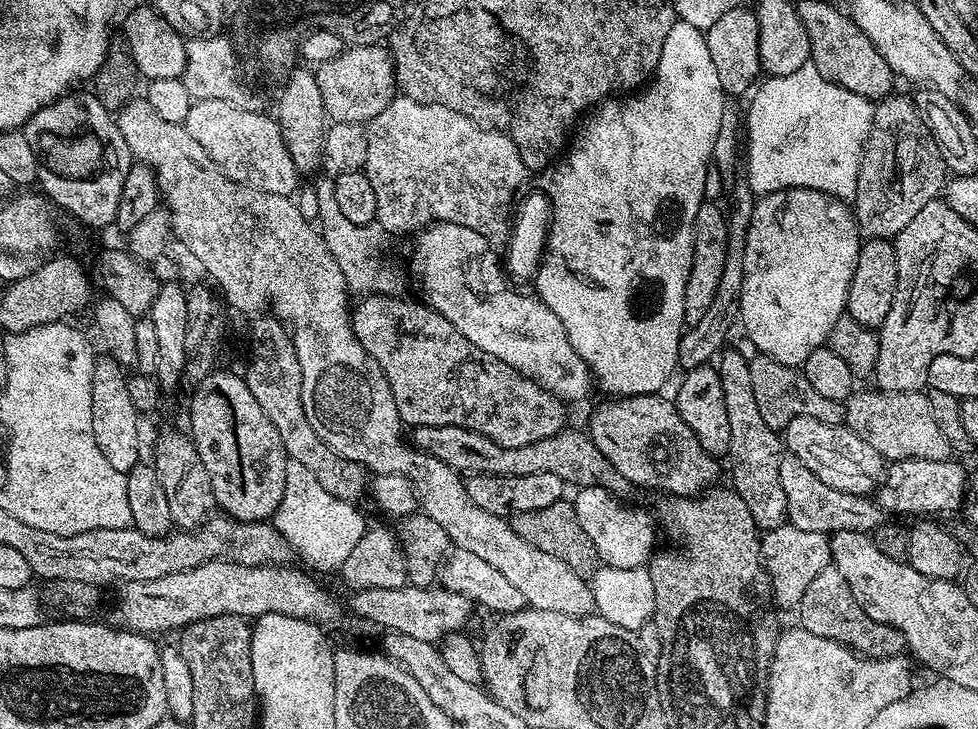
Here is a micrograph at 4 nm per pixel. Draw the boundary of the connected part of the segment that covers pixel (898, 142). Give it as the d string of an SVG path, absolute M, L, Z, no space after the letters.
M890 94L875 105L869 138L864 148L853 199L856 225L865 239L893 239L906 228L926 204L937 199L944 190L948 171L932 132L922 122L911 97Z

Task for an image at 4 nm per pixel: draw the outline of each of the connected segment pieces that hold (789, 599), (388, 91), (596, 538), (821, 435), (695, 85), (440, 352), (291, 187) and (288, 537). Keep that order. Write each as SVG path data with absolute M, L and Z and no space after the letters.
M803 526L767 529L760 536L760 558L768 572L768 581L772 584L772 599L777 609L799 609L802 594L806 594L810 582L822 574L832 564L832 545L823 532L811 532Z
M383 43L345 47L339 56L319 65L315 69L315 73L318 90L322 90L322 102L327 119L332 122L354 122L367 125L369 120L382 114L382 110L386 110L386 106L390 106L393 96L398 92L396 67L392 65L391 51Z
M582 488L575 493L578 522L586 530L586 538L594 542L597 557L610 568L643 568L654 555L656 524L648 512L627 508L627 503L612 496L605 488Z
M794 418L782 429L782 444L791 455L796 456L805 466L814 472L818 479L838 491L849 492L855 496L875 493L880 487L886 471L886 461L858 434L854 434L847 426L817 422L815 418Z
M677 19L676 23L670 26L670 34L666 34L666 42L662 46L660 61L651 83L635 94L603 101L579 125L579 128L581 126L580 133L578 133L578 128L575 135L571 137L566 155L557 159L551 167L539 173L538 176L539 191L547 196L550 205L550 227L546 237L544 255L540 261L540 271L534 277L534 288L537 288L535 291L543 304L550 310L554 310L554 314L558 316L558 322L562 322L570 346L588 365L588 370L592 373L595 383L599 387L601 384L606 391L613 392L612 396L616 398L651 396L659 393L663 389L660 387L671 378L672 371L676 372L678 368L679 340L681 333L686 328L684 295L686 294L686 278L692 265L692 227L694 218L698 214L698 206L705 203L706 200L704 191L708 188L708 170L710 172L714 142L718 136L719 122L722 120L726 105L726 93L722 90L722 82L718 82L718 74L714 71L714 61L710 59L710 50L704 38L705 33L701 29L690 26L682 19Z
M368 294L363 297L364 300L360 305L351 309L352 329L358 338L360 345L368 351L372 361L380 367L384 372L385 378L388 380L388 385L394 396L396 409L400 415L401 421L405 425L413 424L416 430L426 428L442 428L447 424L456 425L459 428L471 428L473 430L488 430L494 443L500 444L503 448L521 448L522 446L530 446L534 442L542 442L546 438L550 438L554 434L565 431L564 424L564 408L565 405L561 400L548 393L541 384L535 384L529 376L523 376L518 370L514 370L510 366L506 366L506 362L502 362L498 358L494 358L490 354L486 354L486 350L478 350L478 346L474 346L474 342L470 342L462 334L458 334L458 330L450 322L446 322L444 318L439 316L437 312L433 312L431 308L423 303L411 304L408 300L395 300L395 295L392 294Z
M197 100L190 106L190 114L186 114L184 129L210 154L210 158L232 180L240 184L248 184L251 188L257 188L270 194L291 197L296 188L298 173L294 162L290 158L290 150L286 150L286 142L280 133L280 126L271 115L263 116L252 108L240 108L230 102L221 100Z
M289 460L286 466L286 490L274 517L274 526L282 534L289 549L296 552L312 568L335 573L346 562L350 550L366 530L355 503L340 500L330 490L322 490L322 482L302 466Z

